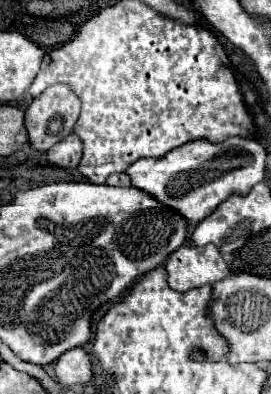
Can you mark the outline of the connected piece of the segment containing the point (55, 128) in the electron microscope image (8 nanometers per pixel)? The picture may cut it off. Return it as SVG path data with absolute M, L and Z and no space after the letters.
M68 85L48 87L26 111L24 125L28 141L36 151L48 151L52 145L72 133L80 115L80 99L68 91Z

